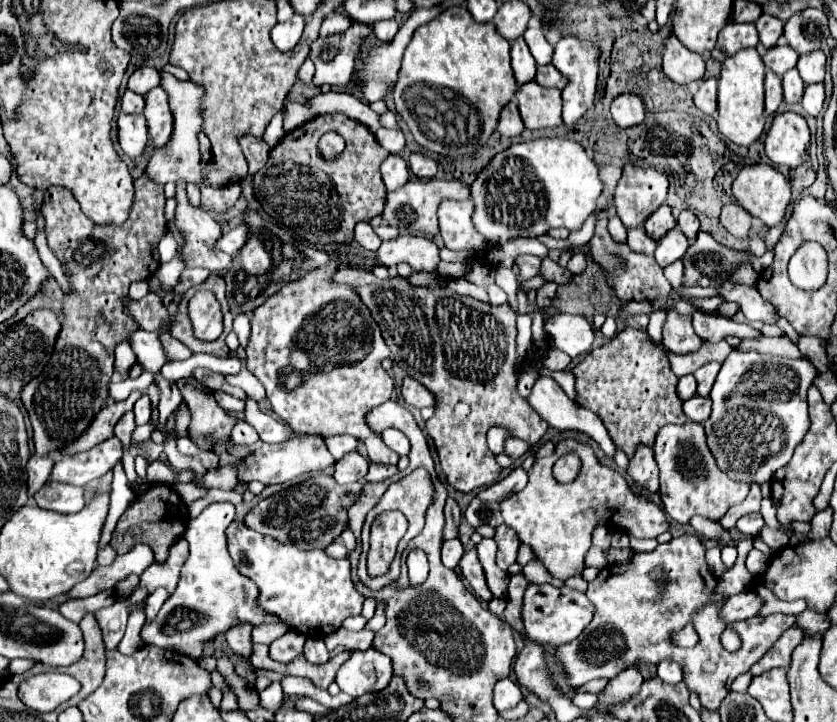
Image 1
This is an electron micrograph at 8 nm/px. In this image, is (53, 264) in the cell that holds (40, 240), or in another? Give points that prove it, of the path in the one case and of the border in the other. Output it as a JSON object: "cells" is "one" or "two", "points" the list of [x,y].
{"cells":"one","points":[[44,252]]}

